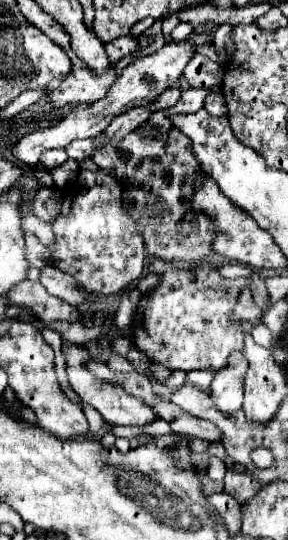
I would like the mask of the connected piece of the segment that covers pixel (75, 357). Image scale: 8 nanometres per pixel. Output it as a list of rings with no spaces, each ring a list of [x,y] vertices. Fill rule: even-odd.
[[[62,342],[62,348],[64,348],[64,356],[66,356],[66,366],[68,366],[66,372],[68,372],[68,380],[70,380],[72,390],[82,398],[82,402],[94,406],[102,414],[102,418],[106,422],[116,424],[116,426],[138,426],[138,428],[144,428],[144,426],[148,426],[148,424],[152,424],[156,420],[154,410],[150,406],[140,402],[138,398],[126,394],[120,386],[102,382],[102,380],[94,378],[92,374],[88,374],[88,370],[84,368],[84,362],[90,358],[90,354],[86,350],[82,350],[80,346],[74,346],[74,344],[66,344],[66,342]]]

